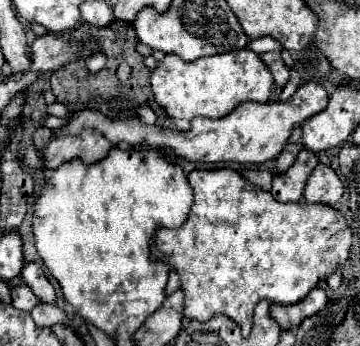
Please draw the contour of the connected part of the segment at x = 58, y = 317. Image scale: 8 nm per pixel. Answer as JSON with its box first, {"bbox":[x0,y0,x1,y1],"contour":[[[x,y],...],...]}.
{"bbox":[32,303,68,327],"contour":[[[38,303],[32,311],[32,319],[38,327],[52,327],[56,323],[64,323],[68,325],[68,315],[56,307],[56,305],[46,305],[46,303]]]}

